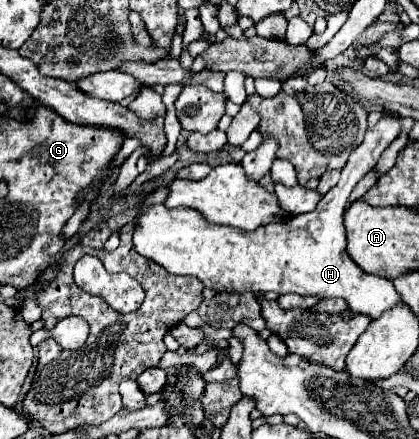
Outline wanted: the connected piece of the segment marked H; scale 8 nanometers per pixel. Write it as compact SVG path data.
M399 118L395 120L379 120L373 130L365 134L363 144L359 144L353 154L349 156L349 162L341 170L341 180L337 186L333 186L317 204L315 210L297 214L285 222L271 222L267 226L261 226L253 232L237 230L233 226L213 226L201 218L195 210L189 208L165 208L163 204L143 208L141 218L137 220L133 244L135 248L149 260L161 264L167 272L179 274L179 276L197 276L205 288L211 288L215 292L277 292L277 294L299 294L299 296L317 296L317 298L343 298L347 302L347 308L357 314L365 314L369 318L379 318L385 310L391 310L393 306L403 304L401 296L397 294L393 282L389 278L367 274L363 272L345 252L345 226L343 226L343 212L345 204L349 200L351 190L357 186L357 182L375 168L379 156L383 150L399 136L401 124Z

